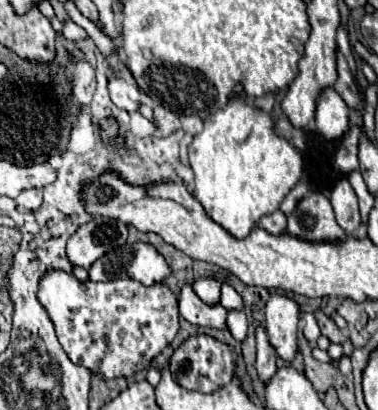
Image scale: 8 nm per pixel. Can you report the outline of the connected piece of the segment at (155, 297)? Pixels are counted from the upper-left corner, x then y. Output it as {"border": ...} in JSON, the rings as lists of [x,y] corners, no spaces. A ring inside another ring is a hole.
{"border":[[[49,271],[39,283],[39,301],[47,309],[59,343],[69,359],[77,365],[91,367],[105,377],[131,377],[137,371],[149,367],[151,359],[157,357],[177,335],[179,329],[179,311],[177,297],[169,291],[167,285],[143,285],[133,279],[115,279],[107,283],[81,283],[65,271]]]}

